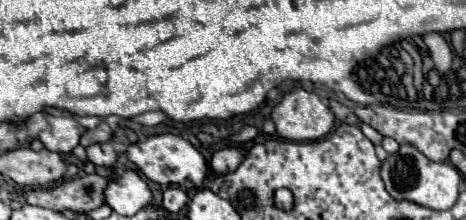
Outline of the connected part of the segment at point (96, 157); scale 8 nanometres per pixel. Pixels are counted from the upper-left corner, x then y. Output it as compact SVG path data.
M110 142L88 146L86 154L88 154L90 162L94 162L96 166L104 166L104 168L114 168L116 158L118 158L118 154L116 154L116 150L112 148Z

